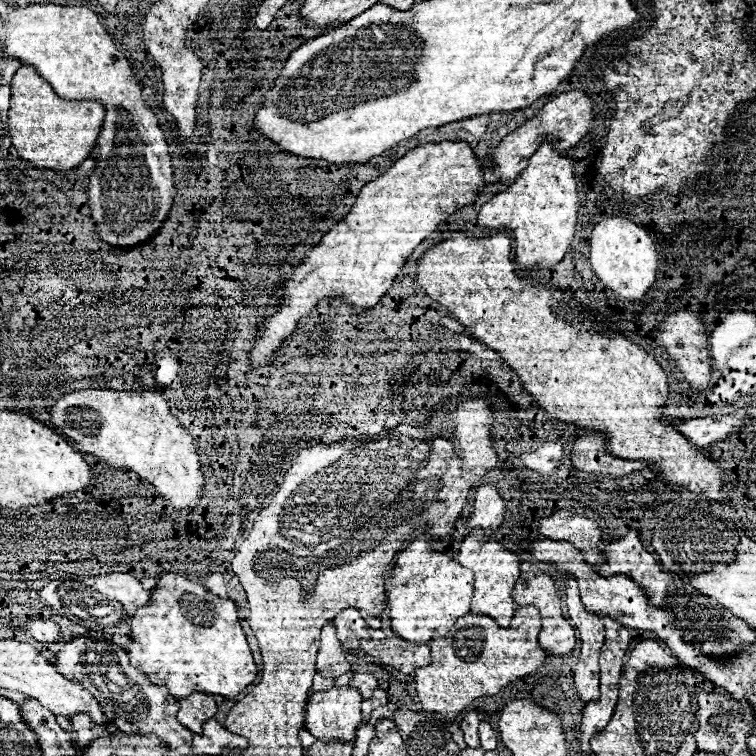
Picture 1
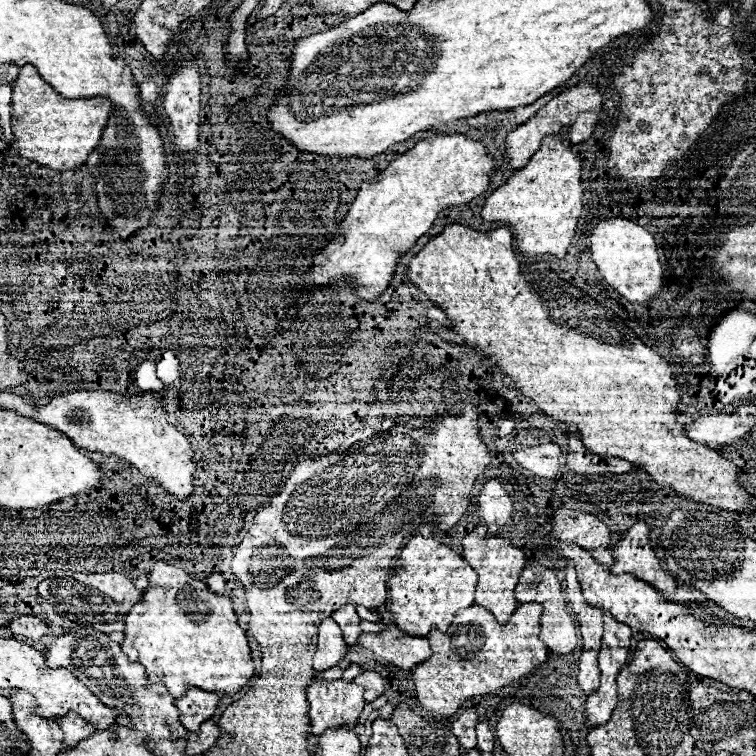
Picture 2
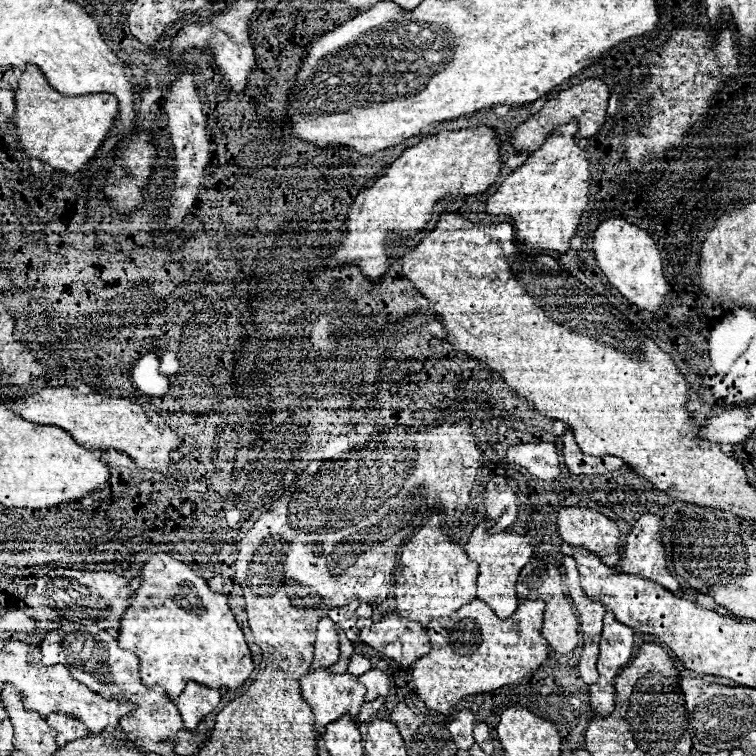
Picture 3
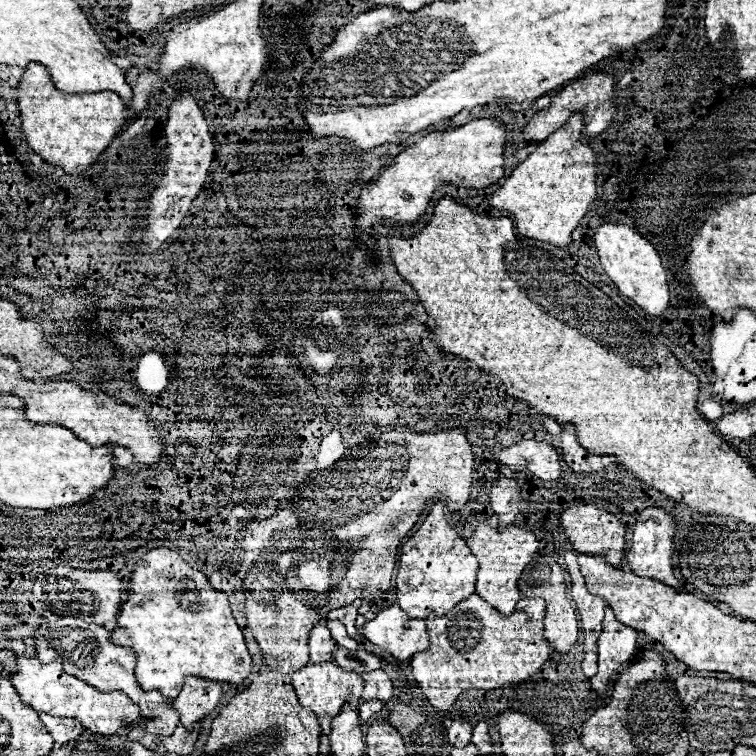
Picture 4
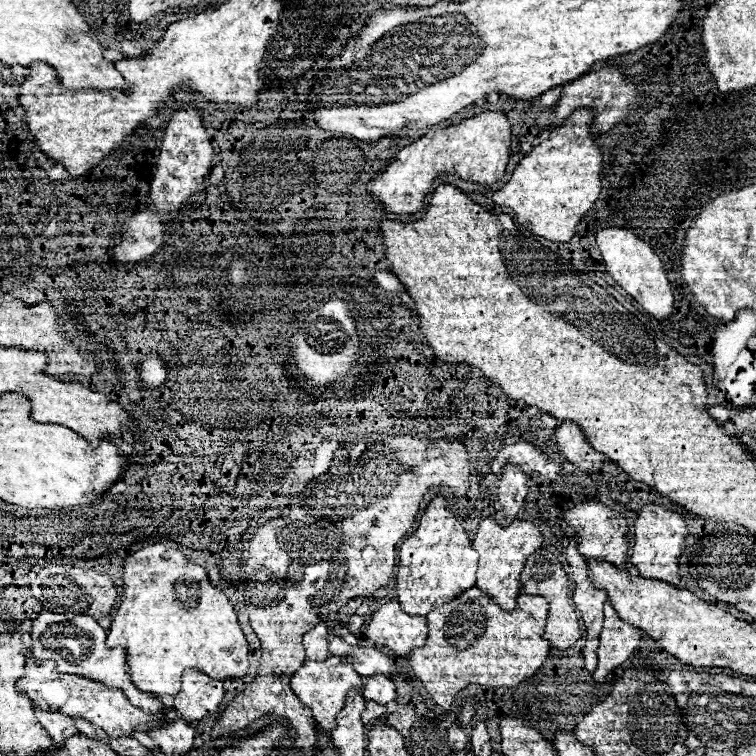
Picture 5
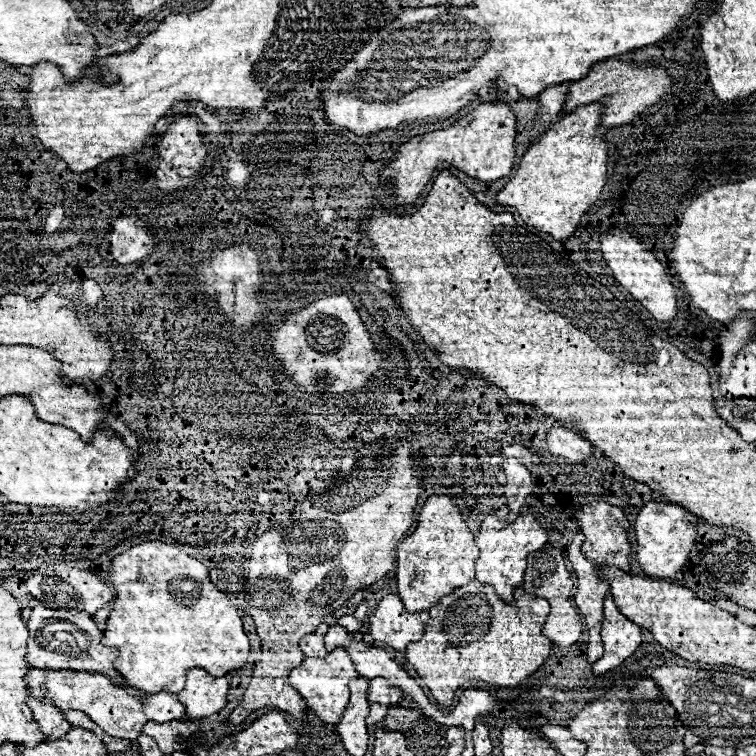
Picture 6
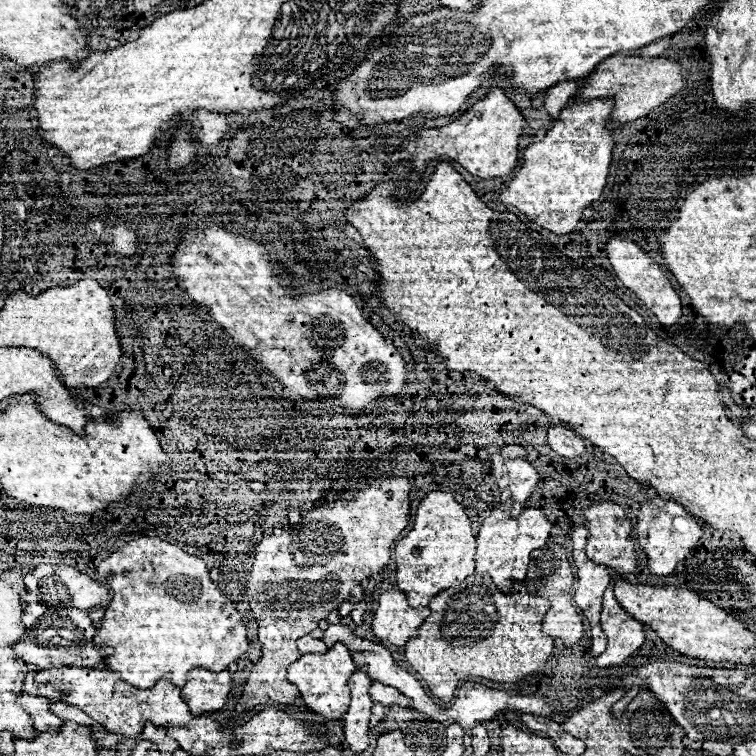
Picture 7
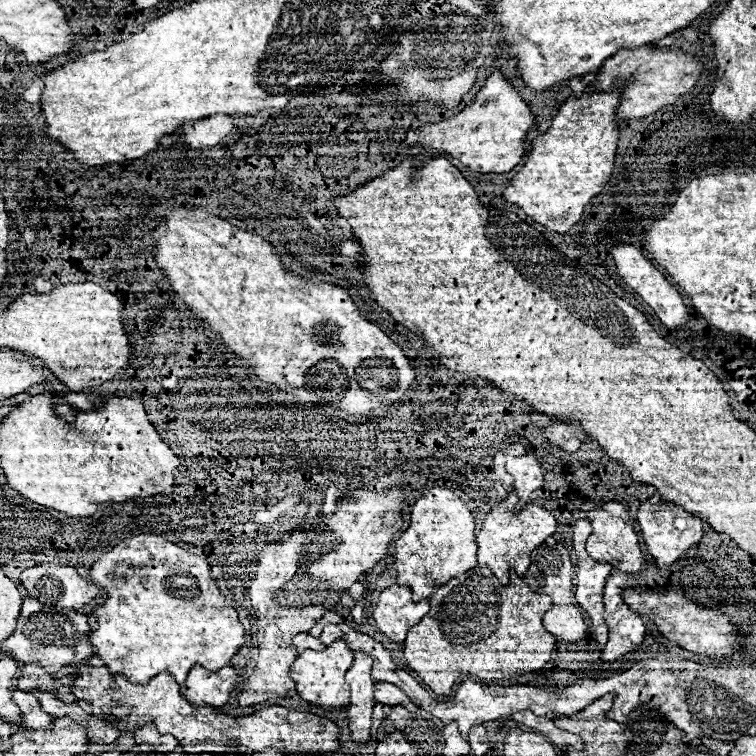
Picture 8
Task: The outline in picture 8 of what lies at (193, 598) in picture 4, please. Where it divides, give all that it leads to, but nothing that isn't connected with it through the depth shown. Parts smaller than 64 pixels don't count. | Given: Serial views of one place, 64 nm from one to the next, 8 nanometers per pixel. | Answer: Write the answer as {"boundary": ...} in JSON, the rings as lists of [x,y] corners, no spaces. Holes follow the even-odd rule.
{"boundary":[[[138,534],[118,542],[90,566],[88,580],[102,586],[106,592],[104,602],[94,606],[92,612],[98,618],[98,628],[90,632],[90,642],[106,668],[130,682],[144,684],[164,670],[170,672],[178,684],[184,684],[192,666],[200,664],[206,670],[220,670],[244,642],[246,630],[238,620],[238,604],[222,598],[216,580],[212,578],[210,564],[178,544],[168,542],[164,536]]]}

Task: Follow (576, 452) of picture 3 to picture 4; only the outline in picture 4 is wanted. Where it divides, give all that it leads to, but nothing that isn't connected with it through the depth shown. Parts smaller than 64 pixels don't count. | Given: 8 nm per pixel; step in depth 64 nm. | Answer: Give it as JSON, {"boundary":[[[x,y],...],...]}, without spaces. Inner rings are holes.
{"boundary":[[[556,422],[556,450],[560,462],[572,470],[576,468],[580,474],[596,472],[608,468],[610,464],[616,464],[616,458],[612,456],[594,456],[588,450],[584,450],[576,440],[576,428],[572,424]]]}

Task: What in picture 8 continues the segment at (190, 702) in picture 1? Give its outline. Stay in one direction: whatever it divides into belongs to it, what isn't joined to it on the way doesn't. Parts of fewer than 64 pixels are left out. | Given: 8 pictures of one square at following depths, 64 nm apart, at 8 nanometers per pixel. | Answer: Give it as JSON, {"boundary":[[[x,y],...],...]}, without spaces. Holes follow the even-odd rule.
{"boundary":[[[196,664],[190,674],[186,684],[180,688],[180,692],[196,706],[200,704],[210,704],[210,706],[222,706],[228,702],[230,692],[234,690],[236,684],[236,668],[226,664],[224,668],[210,672]]]}

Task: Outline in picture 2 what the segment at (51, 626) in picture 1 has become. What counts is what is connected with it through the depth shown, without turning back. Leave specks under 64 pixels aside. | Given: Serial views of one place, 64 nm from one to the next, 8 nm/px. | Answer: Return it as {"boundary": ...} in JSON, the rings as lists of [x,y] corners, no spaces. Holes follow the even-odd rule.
{"boundary":[[[30,614],[14,616],[4,628],[10,634],[20,634],[20,636],[26,636],[26,638],[32,638],[32,640],[38,640],[38,638],[48,634],[48,628],[44,626],[44,622],[34,618],[34,616],[30,616]]]}

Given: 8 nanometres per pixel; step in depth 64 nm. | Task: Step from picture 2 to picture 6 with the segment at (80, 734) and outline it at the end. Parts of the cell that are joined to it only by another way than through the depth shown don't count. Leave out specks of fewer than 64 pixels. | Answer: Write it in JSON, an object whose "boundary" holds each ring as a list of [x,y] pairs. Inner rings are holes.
{"boundary":[[[28,696],[26,704],[30,706],[32,714],[34,714],[34,720],[38,722],[40,726],[40,732],[44,732],[46,736],[52,736],[52,738],[62,738],[68,730],[70,730],[70,724],[66,722],[66,718],[60,714],[58,708],[54,708],[50,702],[44,702],[40,698],[32,698]]]}

